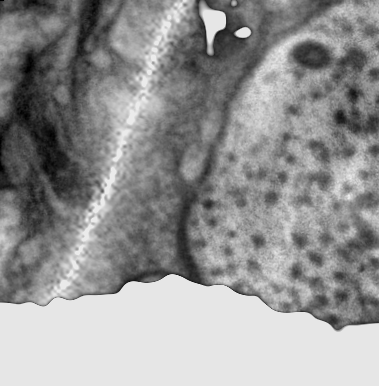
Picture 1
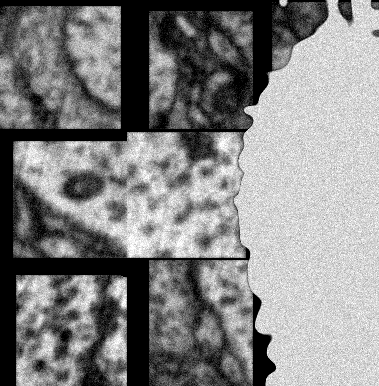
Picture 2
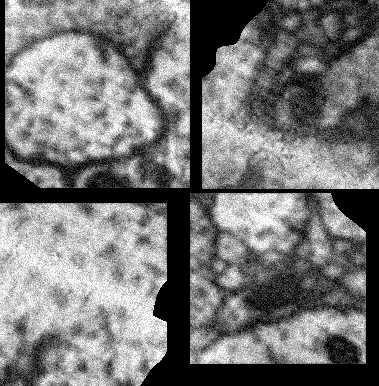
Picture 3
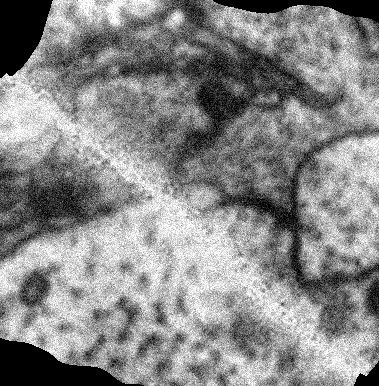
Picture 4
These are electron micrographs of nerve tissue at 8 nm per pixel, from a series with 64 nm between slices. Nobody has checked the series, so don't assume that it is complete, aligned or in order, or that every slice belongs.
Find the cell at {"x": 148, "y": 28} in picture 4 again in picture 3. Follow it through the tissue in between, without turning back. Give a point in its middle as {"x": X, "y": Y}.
{"x": 331, "y": 23}

